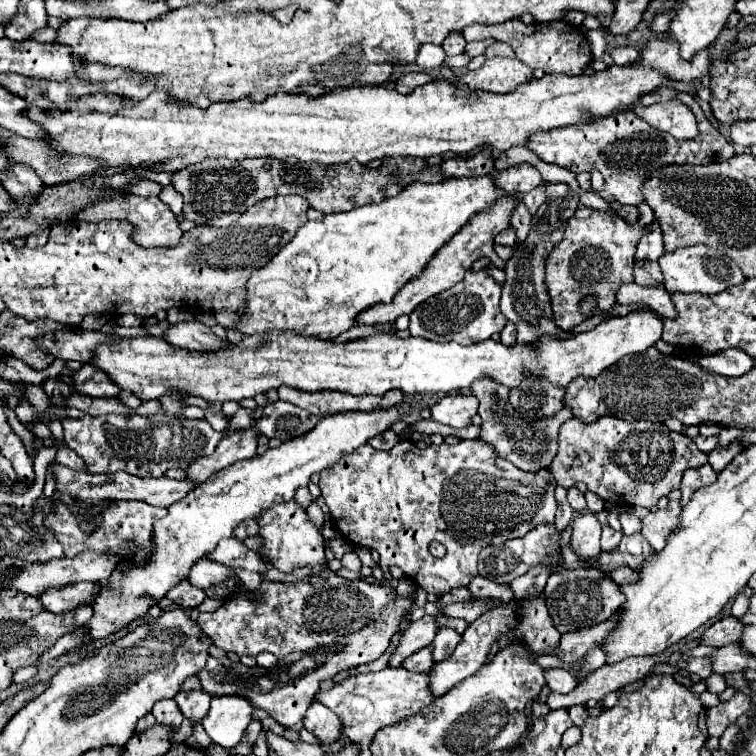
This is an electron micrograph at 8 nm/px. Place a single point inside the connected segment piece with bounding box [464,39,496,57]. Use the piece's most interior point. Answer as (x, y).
(476, 48)

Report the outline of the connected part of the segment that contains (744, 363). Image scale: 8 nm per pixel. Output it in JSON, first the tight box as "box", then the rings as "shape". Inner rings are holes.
{"box":[700,349,754,377],"shape":[[[726,349],[726,351],[720,351],[716,355],[700,357],[700,365],[704,365],[706,369],[710,369],[712,373],[718,373],[718,375],[740,377],[748,369],[754,367],[754,359],[748,357],[740,349]]]}

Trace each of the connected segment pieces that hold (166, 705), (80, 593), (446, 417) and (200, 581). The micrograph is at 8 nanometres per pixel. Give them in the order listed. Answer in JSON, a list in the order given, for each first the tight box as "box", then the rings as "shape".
[{"box":[152,699,182,727],"shape":[[[162,699],[156,703],[156,707],[152,709],[152,715],[156,717],[158,723],[164,725],[174,725],[178,727],[182,723],[182,713],[178,709],[178,705],[172,699]]]},{"box":[40,581,104,613],"shape":[[[80,581],[80,583],[72,583],[72,587],[46,591],[40,597],[40,601],[52,613],[66,613],[66,611],[74,611],[76,607],[82,607],[82,605],[94,605],[94,601],[98,599],[102,589],[104,589],[102,583]]]},{"box":[432,395,478,429],"shape":[[[446,395],[432,409],[432,419],[454,429],[472,425],[472,417],[478,413],[478,399],[474,395]]]},{"box":[188,557,232,589],"shape":[[[204,557],[192,567],[188,581],[200,589],[208,589],[208,587],[216,587],[228,581],[230,577],[232,577],[232,567],[226,567],[222,563],[216,563]]]}]

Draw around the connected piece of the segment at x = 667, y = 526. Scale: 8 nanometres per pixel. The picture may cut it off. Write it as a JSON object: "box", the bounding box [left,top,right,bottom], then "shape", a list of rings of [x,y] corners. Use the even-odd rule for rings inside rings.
{"box":[642,501,682,551],"shape":[[[670,501],[664,509],[658,509],[642,519],[642,535],[652,545],[654,551],[660,551],[668,537],[678,529],[682,515],[680,501]]]}

